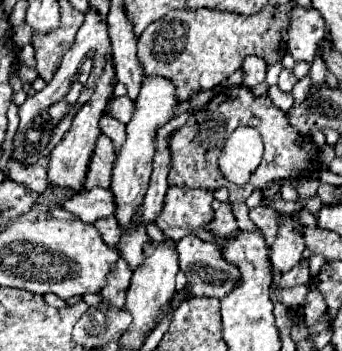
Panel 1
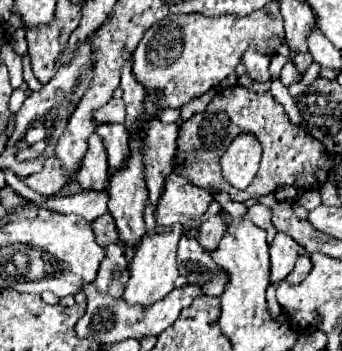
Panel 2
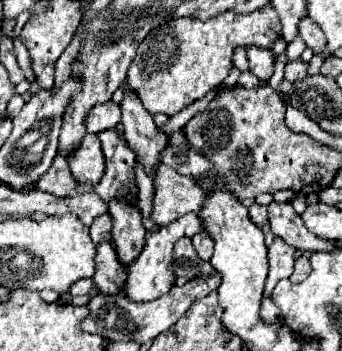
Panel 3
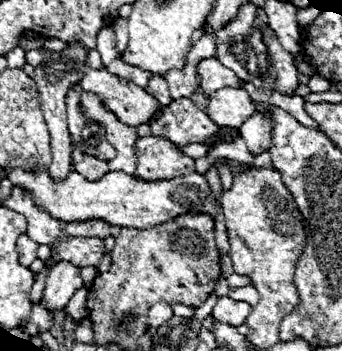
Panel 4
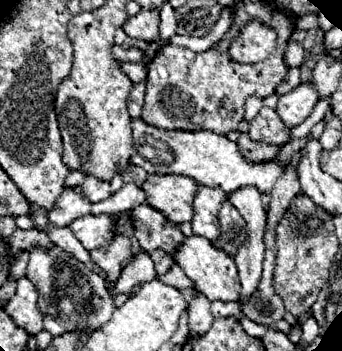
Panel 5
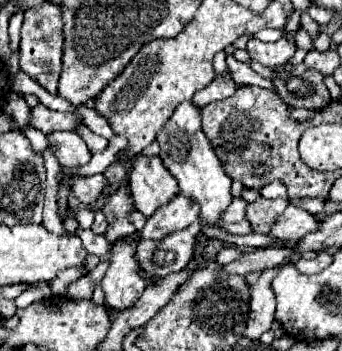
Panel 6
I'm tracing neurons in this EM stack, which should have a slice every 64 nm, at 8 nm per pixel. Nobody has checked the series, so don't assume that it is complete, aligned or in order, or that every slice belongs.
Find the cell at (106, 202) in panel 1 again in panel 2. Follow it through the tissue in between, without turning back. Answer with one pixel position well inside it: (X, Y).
(89, 205)

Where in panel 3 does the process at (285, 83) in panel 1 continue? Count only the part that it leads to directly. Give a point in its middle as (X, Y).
(295, 70)

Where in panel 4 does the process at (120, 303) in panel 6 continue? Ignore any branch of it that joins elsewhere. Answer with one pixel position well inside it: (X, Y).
(130, 104)

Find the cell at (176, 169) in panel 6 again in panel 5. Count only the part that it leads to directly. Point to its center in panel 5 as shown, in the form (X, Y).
(211, 159)

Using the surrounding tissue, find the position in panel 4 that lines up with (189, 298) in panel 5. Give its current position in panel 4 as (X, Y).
(125, 61)

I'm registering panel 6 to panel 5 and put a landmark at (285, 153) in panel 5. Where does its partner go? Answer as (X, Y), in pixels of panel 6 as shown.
(264, 246)

